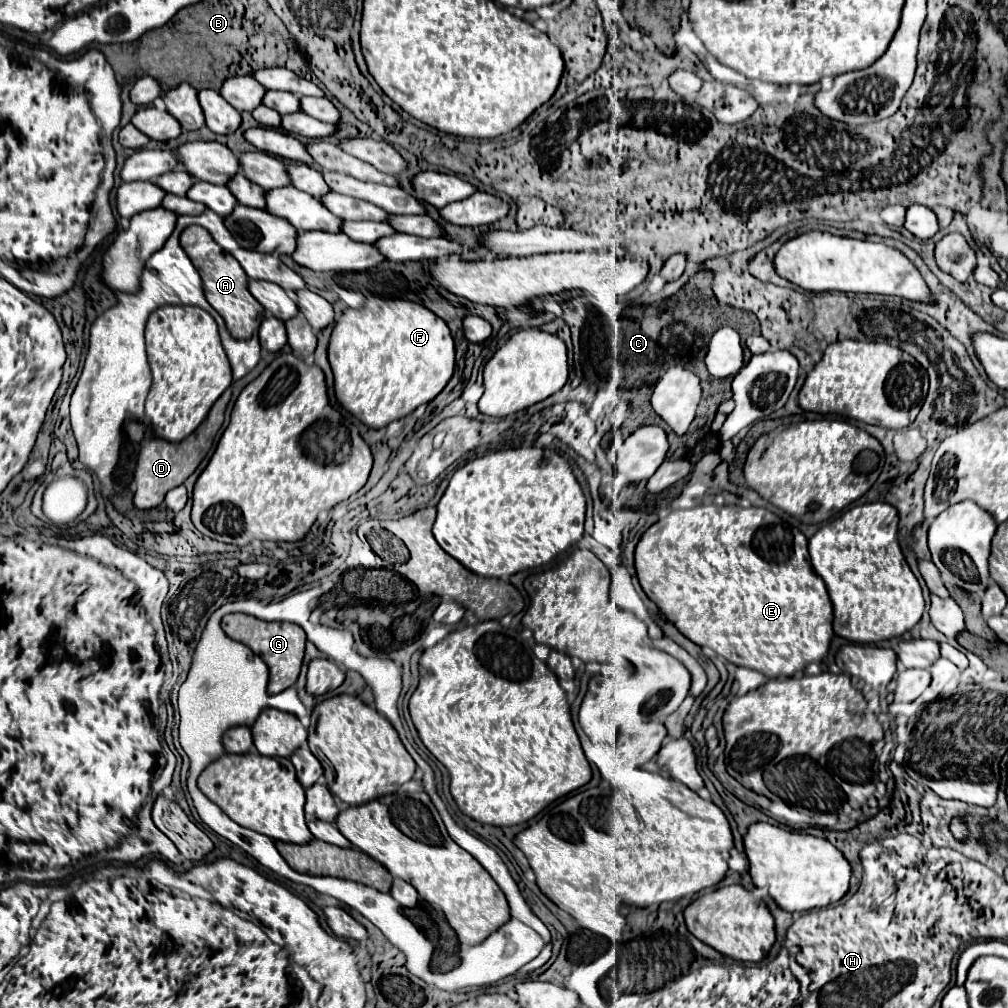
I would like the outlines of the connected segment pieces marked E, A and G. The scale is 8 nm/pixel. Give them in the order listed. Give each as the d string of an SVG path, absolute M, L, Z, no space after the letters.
M699 505L693 509L679 509L679 511L671 511L665 519L659 519L655 525L651 525L637 549L635 549L635 569L637 569L637 577L639 583L643 587L643 591L647 593L647 597L661 609L661 613L693 643L697 643L699 647L711 647L717 655L721 655L723 659L727 659L729 663L737 665L737 667L747 667L747 669L755 669L763 675L771 677L791 677L795 671L801 671L807 663L813 661L821 661L825 657L825 653L829 651L829 643L833 637L833 607L827 595L827 589L823 585L823 579L815 573L811 559L809 559L809 549L807 549L807 537L797 529L791 527L789 523L785 523L783 519L779 519L775 513L763 509L763 507L749 507L743 509L739 505L725 505L725 507L717 507L717 505Z
M189 225L187 229L183 229L181 247L185 249L185 253L189 255L189 259L193 261L195 269L199 271L199 275L203 279L205 299L225 319L225 325L227 325L229 333L235 339L249 339L259 329L261 321L265 319L265 311L263 311L263 305L259 305L259 301L253 299L253 295L247 291L249 277L245 275L239 261L231 253L223 251L213 241L211 233L207 229L199 227L199 225Z
M231 613L221 619L221 627L231 639L247 645L267 663L269 667L267 691L269 693L281 693L297 681L301 663L303 663L303 653L305 653L305 631L299 625L287 623L287 621L267 623L267 621L259 621L257 617L249 617L245 613Z

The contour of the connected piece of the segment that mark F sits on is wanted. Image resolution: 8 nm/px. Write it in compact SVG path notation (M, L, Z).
M369 297L363 307L345 309L335 323L329 341L329 363L335 375L335 397L339 405L367 427L381 429L391 421L403 419L419 405L433 401L443 391L455 369L455 345L445 321L423 305Z

